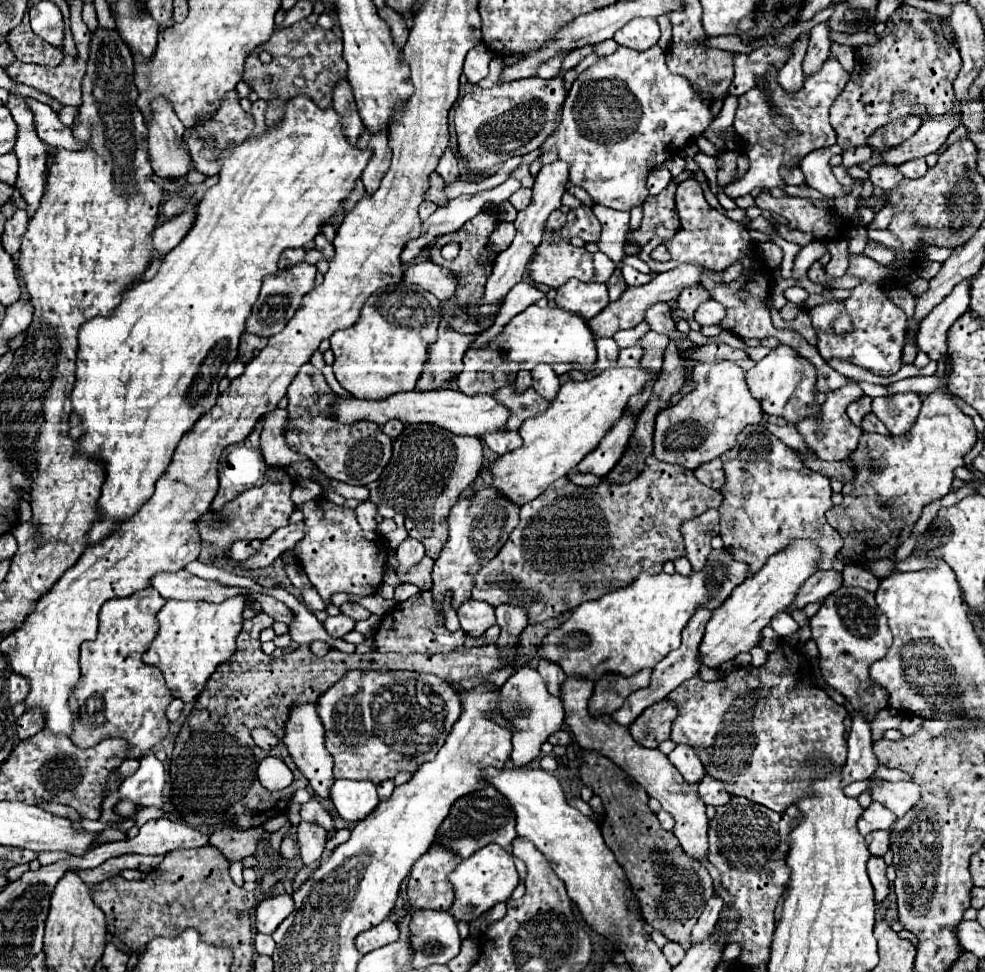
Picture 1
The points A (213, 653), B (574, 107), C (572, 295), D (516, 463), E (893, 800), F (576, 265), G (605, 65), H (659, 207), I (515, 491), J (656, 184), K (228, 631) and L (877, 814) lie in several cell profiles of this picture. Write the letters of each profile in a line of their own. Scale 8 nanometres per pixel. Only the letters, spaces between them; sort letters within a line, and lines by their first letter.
A K
B G
C
D I
E
F
H
J
L

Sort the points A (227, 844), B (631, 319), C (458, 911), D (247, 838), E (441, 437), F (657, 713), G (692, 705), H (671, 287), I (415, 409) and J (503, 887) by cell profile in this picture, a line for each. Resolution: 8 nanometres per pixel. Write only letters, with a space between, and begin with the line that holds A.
A D
B H
C J
E
F
G
I

